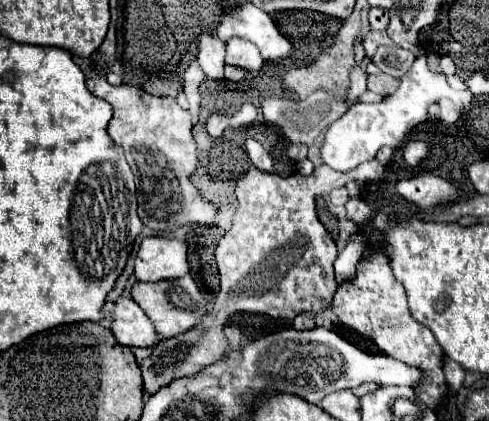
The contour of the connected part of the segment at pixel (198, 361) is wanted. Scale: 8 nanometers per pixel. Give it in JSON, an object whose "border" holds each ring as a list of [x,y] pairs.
{"border":[[[209,313],[207,317],[203,317],[199,327],[191,329],[189,333],[183,333],[181,337],[175,337],[175,339],[163,339],[161,343],[157,343],[153,347],[153,355],[139,363],[143,381],[145,381],[145,391],[153,395],[155,391],[159,391],[165,383],[171,383],[173,379],[199,373],[201,369],[221,359],[225,349],[227,349],[227,339],[223,335],[223,323],[217,323],[213,313]]]}

